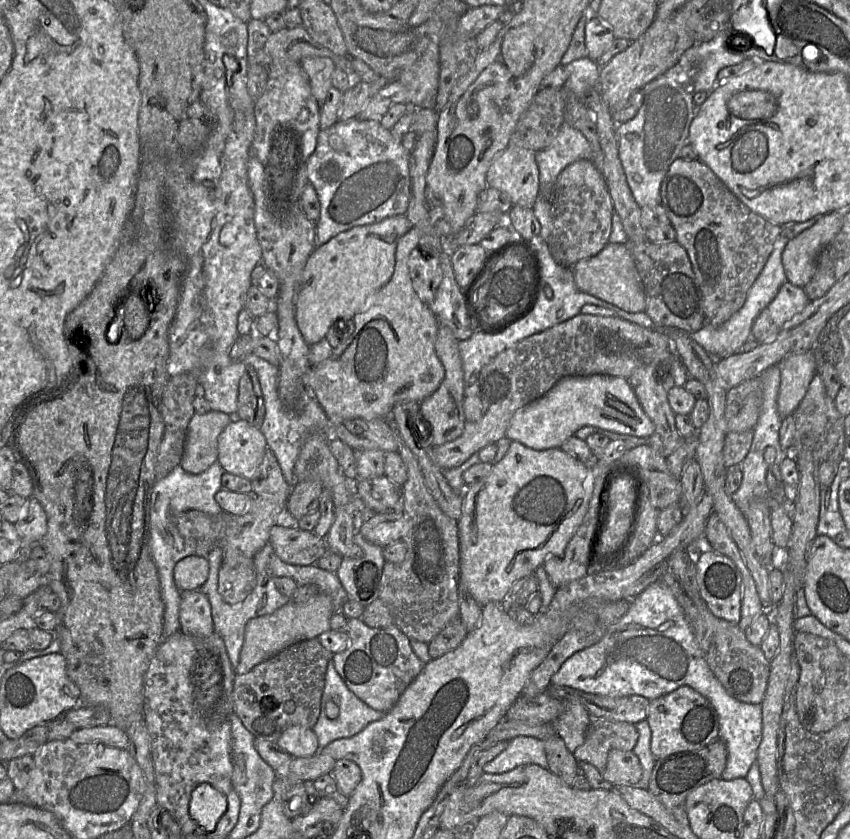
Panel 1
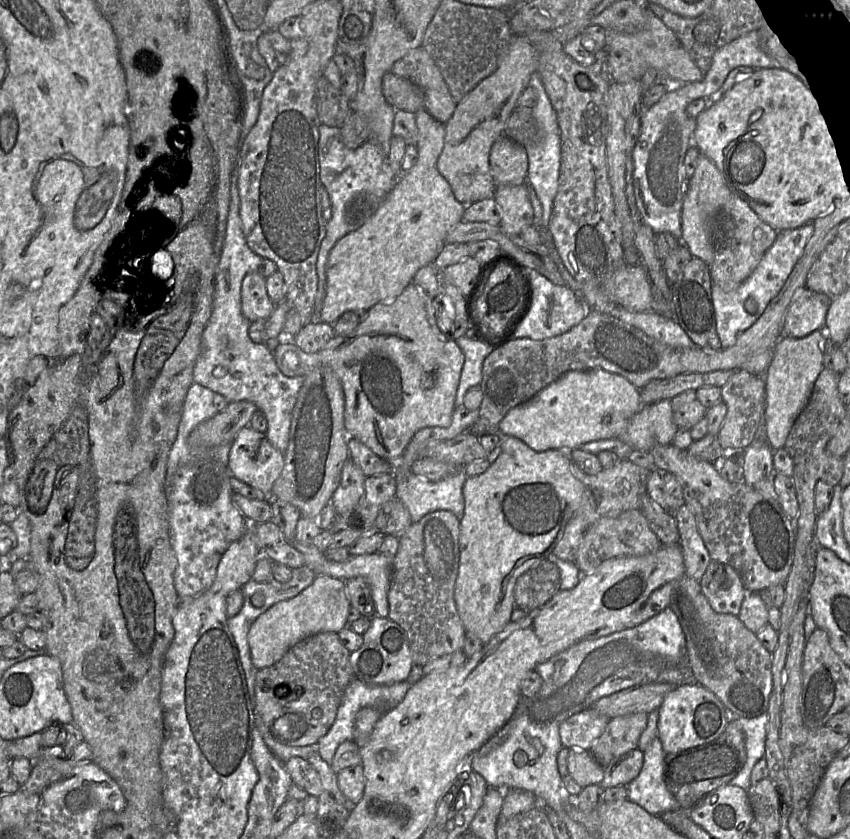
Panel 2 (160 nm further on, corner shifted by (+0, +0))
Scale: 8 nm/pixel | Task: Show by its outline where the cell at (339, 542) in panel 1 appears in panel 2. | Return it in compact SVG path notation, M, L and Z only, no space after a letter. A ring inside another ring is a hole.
M348 458L342 469L340 483L330 501L337 516L350 512L358 504L364 495L365 479L359 466Z

